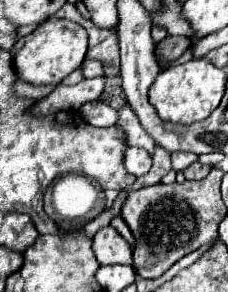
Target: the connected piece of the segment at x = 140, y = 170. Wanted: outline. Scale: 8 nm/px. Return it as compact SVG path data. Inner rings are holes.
M129 146L125 152L125 168L135 176L143 176L151 168L151 156L143 148Z

